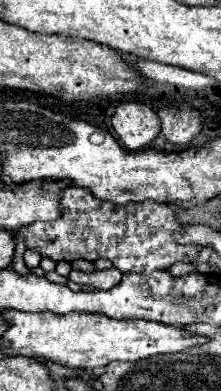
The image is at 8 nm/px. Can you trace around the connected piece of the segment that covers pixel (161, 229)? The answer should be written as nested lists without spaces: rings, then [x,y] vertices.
[[[70,186],[62,196],[62,218],[56,222],[34,222],[20,228],[16,236],[26,240],[26,246],[38,250],[42,256],[48,256],[56,262],[66,260],[110,260],[120,272],[150,274],[154,270],[168,270],[172,264],[186,260],[192,262],[200,248],[180,246],[174,242],[174,232],[180,230],[180,222],[174,218],[174,208],[170,204],[160,204],[146,200],[140,204],[116,206],[110,202],[100,202],[90,196],[86,188]]]

